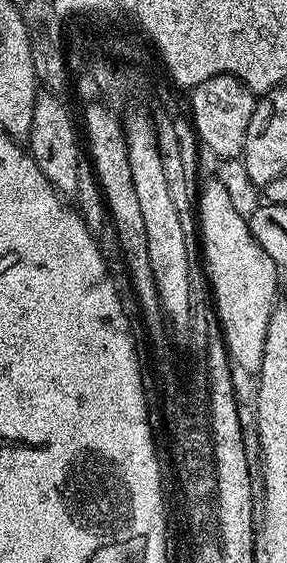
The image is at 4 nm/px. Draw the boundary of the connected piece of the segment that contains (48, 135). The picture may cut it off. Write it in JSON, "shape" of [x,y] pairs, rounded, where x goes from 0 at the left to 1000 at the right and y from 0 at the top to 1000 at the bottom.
{"shape":[[[153,160],[132,162],[122,210],[94,243],[94,268],[136,295],[136,302],[150,302],[150,316],[164,316],[164,323],[178,323],[216,350],[254,352],[265,350],[275,330],[275,295],[289,288],[289,256],[275,247],[272,222],[268,227],[254,222],[254,206],[213,176],[209,169]]]}

